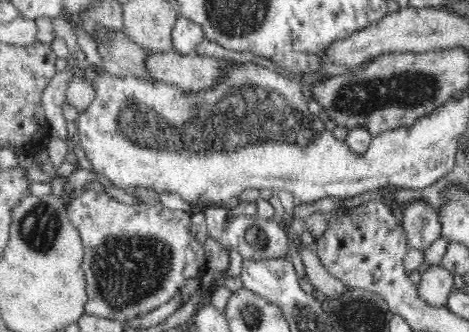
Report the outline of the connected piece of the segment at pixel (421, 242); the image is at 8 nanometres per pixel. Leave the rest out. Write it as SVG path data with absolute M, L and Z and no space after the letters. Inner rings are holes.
M410 207L402 211L402 225L407 235L408 247L426 251L441 236L441 223L436 209L428 207L428 217L412 217Z

